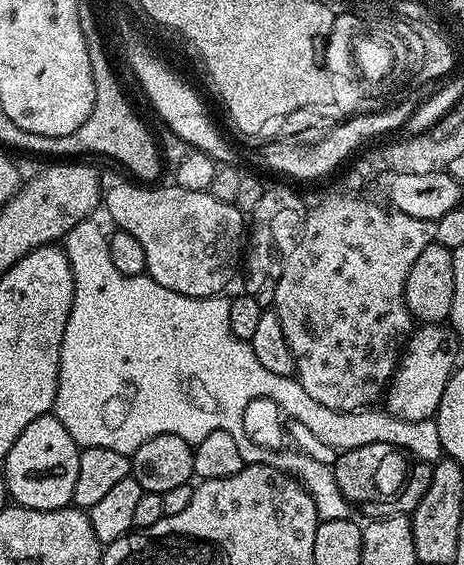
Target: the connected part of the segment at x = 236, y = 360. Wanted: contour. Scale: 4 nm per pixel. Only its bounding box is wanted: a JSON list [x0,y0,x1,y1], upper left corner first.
[52,218,443,520]

